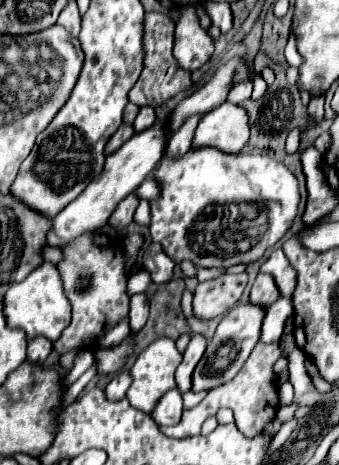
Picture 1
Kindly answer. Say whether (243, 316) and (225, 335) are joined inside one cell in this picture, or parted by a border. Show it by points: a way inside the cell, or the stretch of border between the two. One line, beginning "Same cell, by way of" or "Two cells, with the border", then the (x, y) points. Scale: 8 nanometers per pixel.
Same cell, by way of (233, 328)

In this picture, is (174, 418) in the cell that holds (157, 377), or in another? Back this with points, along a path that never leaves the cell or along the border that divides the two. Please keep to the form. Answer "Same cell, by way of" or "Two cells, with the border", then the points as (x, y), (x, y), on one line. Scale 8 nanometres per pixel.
Two cells, with the border (151, 414), (152, 410), (154, 409), (154, 406), (157, 404), (157, 401), (160, 400), (160, 398), (166, 392), (169, 392), (172, 388), (176, 387)

